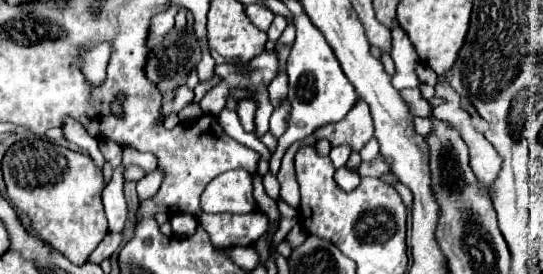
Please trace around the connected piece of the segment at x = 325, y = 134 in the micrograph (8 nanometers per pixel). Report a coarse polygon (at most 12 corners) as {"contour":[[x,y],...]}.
{"contour":[[357,100],[343,120],[313,132],[359,152],[373,138],[369,106]]}

